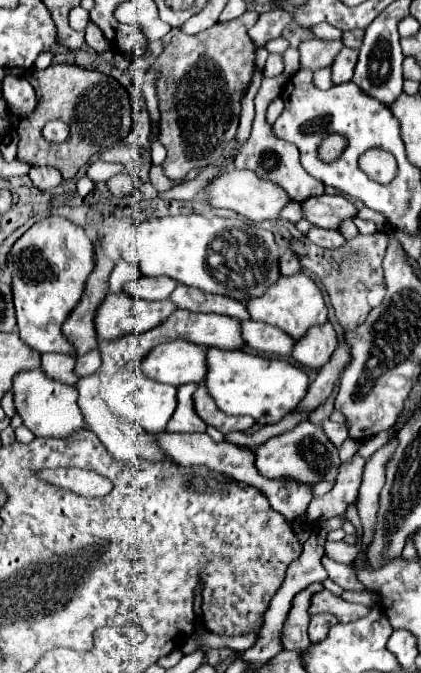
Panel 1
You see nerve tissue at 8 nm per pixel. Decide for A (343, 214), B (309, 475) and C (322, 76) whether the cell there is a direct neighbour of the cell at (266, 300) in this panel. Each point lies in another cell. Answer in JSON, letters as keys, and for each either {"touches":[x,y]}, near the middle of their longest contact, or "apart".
{"A":"apart","B":"apart","C":"apart"}

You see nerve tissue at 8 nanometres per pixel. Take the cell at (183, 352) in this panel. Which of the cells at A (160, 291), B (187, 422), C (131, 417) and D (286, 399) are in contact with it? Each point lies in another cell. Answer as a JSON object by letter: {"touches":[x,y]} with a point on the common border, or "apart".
{"A":"apart","B":{"touches":[188,382]},"C":{"touches":[150,378]},"D":{"touches":[205,365]}}

